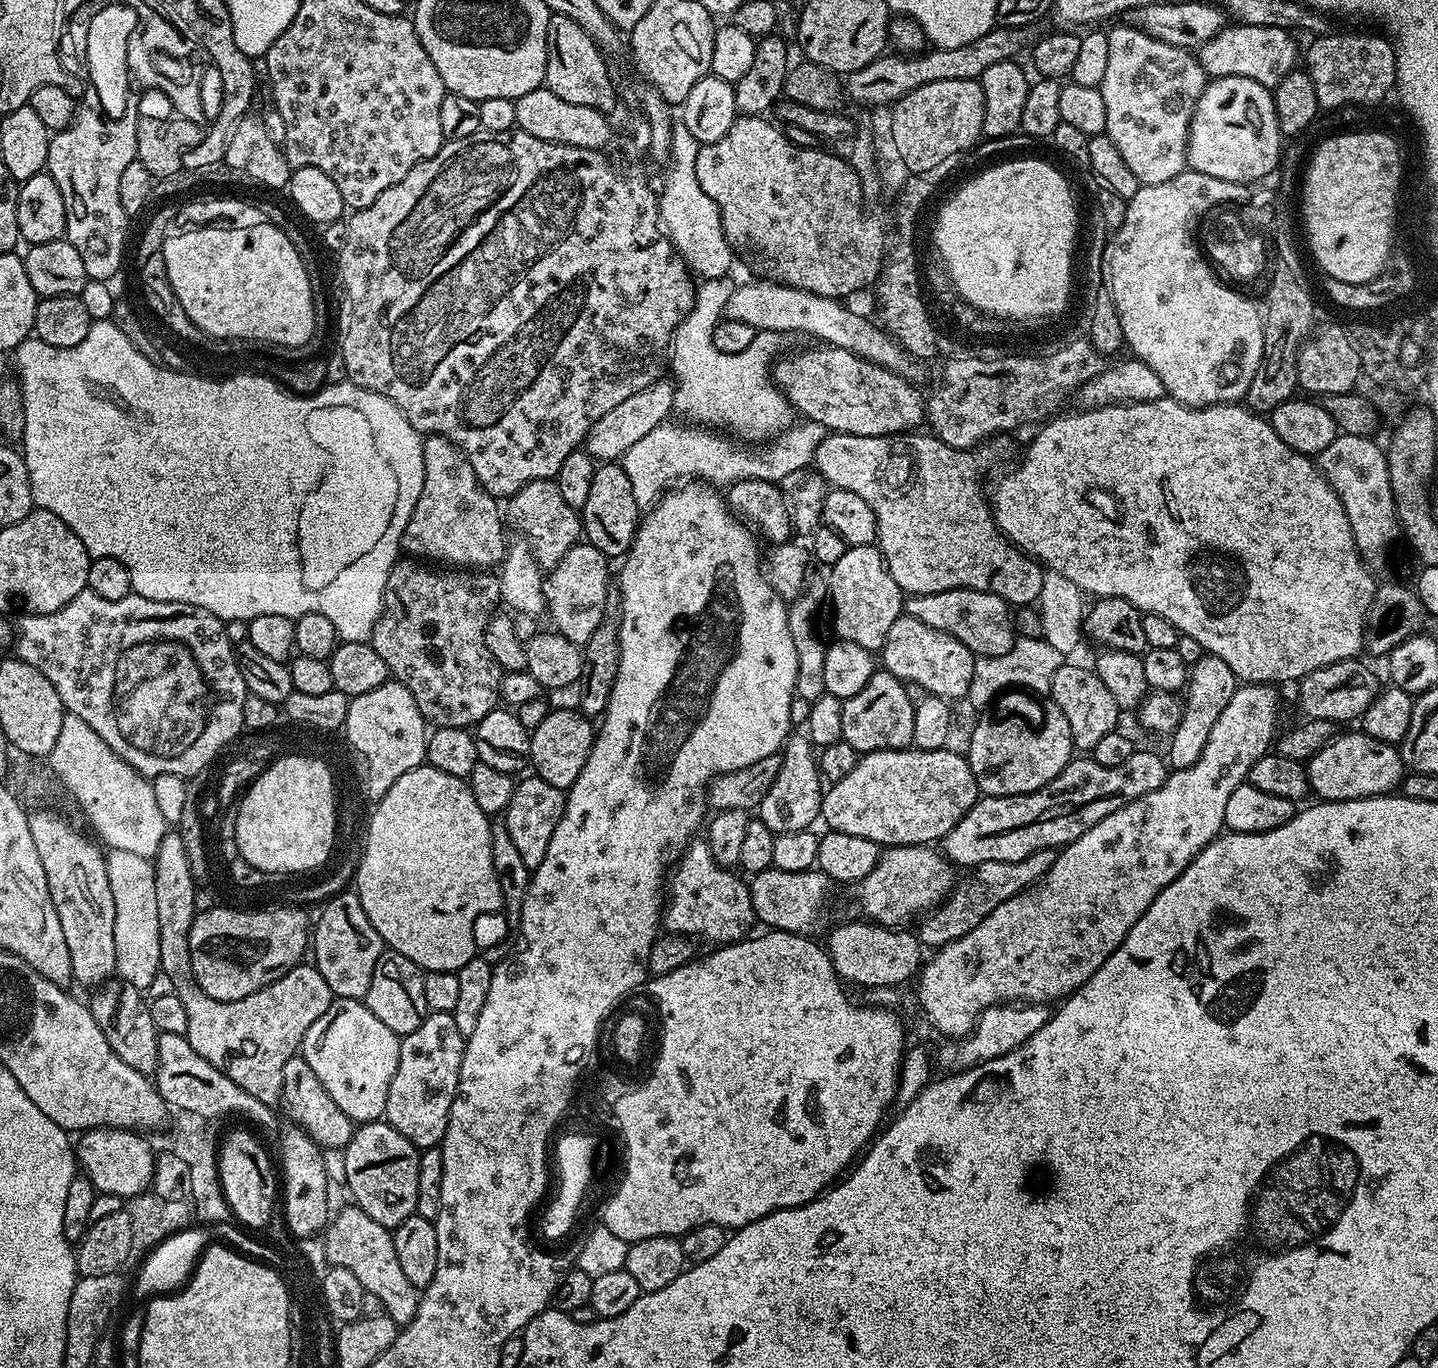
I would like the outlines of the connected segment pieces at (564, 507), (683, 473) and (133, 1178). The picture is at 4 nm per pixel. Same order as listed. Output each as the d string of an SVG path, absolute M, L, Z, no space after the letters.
M555 479L535 480L507 497L506 520L524 535L521 536L523 543L528 545L534 562L542 570L558 566L566 550L574 547L582 536L581 513L572 508L566 498L562 498L562 490L558 490Z
M804 420L801 428L796 426L781 432L767 446L749 446L708 426L693 426L688 422L672 423L665 422L650 430L646 438L634 442L634 446L630 446L622 457L626 478L630 478L634 498L641 510L651 508L665 492L689 478L706 481L713 486L727 486L739 480L778 482L786 478L786 474L794 474L794 470L811 465L815 461L818 446L830 435L826 426L813 420Z
M89 1128L79 1133L74 1144L79 1171L88 1177L97 1193L125 1198L145 1195L152 1187L157 1153L144 1140L147 1139L141 1133L129 1132L127 1128Z

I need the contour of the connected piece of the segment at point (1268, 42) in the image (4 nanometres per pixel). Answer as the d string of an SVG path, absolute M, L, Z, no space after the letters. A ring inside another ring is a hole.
M1239 22L1224 29L1214 39L1201 44L1198 49L1200 64L1209 77L1245 76L1254 78L1269 90L1276 88L1286 74L1297 67L1296 44L1292 41L1293 33L1278 26L1250 26ZM1233 26L1233 28L1232 28Z

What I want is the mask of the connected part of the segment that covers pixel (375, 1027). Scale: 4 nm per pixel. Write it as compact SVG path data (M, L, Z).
M333 999L332 1004L306 1030L306 1038L302 1045L302 1055L304 1061L318 1074L318 1082L326 1086L326 1094L334 1098L334 1103L346 1114L353 1122L367 1122L378 1120L383 1117L386 1110L386 1094L390 1094L390 1082L394 1078L394 1070L398 1070L398 1058L400 1057L401 1037L390 1030L390 1026L382 1026L374 1014L370 1014L367 1004L363 1000L342 1000Z

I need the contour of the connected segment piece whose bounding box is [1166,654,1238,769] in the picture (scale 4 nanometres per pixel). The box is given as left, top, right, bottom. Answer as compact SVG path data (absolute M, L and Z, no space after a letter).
M1205 654L1190 666L1186 695L1182 700L1180 725L1170 734L1169 740L1172 741L1168 744L1168 752L1166 751L1167 763L1173 769L1189 768L1194 766L1194 762L1198 762L1210 738L1210 730L1214 730L1214 722L1218 722L1218 714L1226 710L1226 702L1234 698L1237 687L1234 670L1230 670L1230 666L1222 662L1222 658Z

